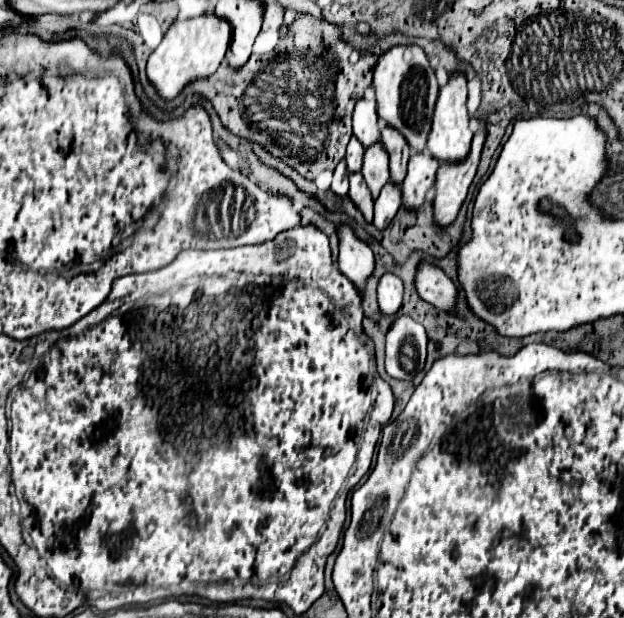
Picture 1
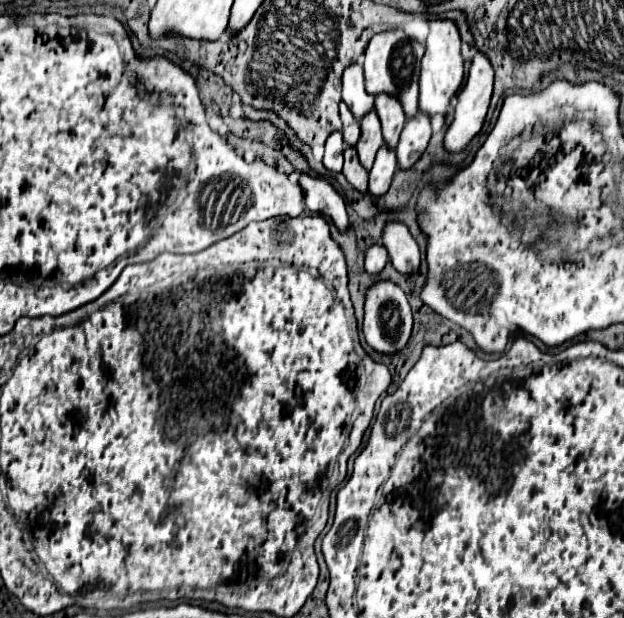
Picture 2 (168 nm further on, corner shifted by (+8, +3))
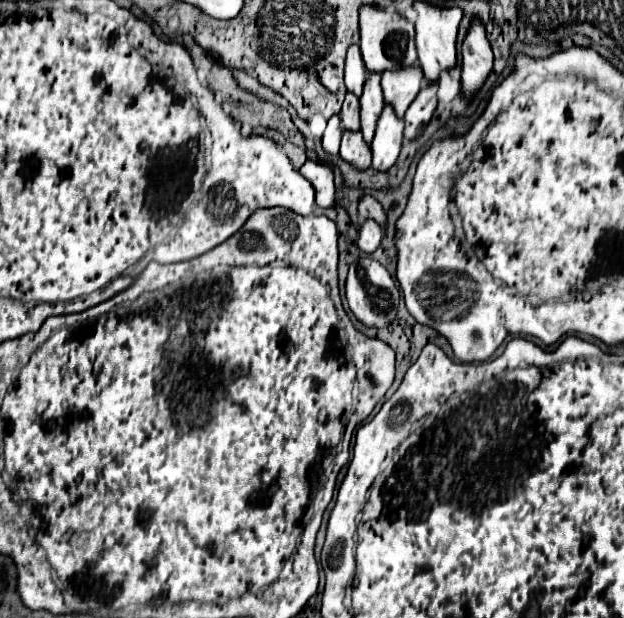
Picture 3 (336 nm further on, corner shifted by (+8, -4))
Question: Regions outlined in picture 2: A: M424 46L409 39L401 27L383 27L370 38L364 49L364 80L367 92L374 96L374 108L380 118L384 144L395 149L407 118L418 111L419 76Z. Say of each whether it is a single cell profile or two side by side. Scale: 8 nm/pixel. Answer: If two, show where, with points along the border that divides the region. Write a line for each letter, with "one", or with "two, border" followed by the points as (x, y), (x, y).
A: two, border (374, 96), (379, 92), (393, 92), (399, 98), (404, 113), (408, 117)

